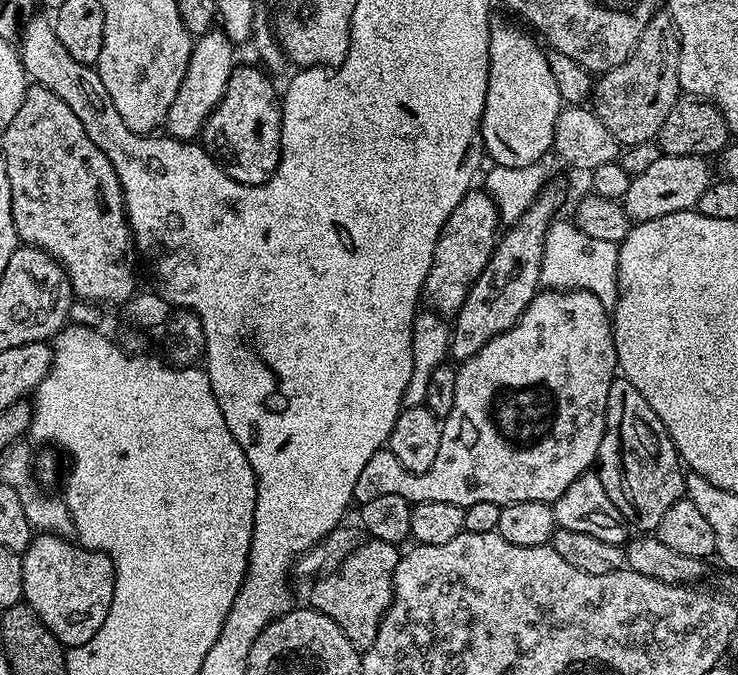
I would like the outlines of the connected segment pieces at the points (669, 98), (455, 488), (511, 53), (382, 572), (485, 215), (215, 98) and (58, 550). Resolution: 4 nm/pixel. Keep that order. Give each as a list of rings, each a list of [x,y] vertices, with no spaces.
[[[661,10],[654,13],[650,22],[646,22],[646,30],[642,30],[626,62],[614,66],[595,81],[595,114],[620,145],[637,144],[659,137],[662,122],[666,122],[666,114],[674,110],[676,101],[682,96],[679,65],[680,35],[676,33],[672,15]]]
[[[540,290],[526,306],[524,313],[504,333],[490,338],[476,354],[463,361],[456,368],[454,382],[454,404],[450,406],[450,414],[440,425],[442,442],[438,442],[438,455],[434,458],[434,466],[425,472],[411,472],[394,458],[394,454],[381,450],[362,466],[362,474],[358,474],[358,483],[354,485],[353,501],[357,505],[371,502],[373,498],[382,498],[382,494],[398,494],[398,498],[406,498],[411,505],[422,502],[454,502],[458,507],[466,509],[474,502],[494,502],[498,505],[514,502],[542,502],[552,504],[559,496],[566,494],[570,482],[578,479],[583,472],[589,471],[596,463],[596,455],[602,446],[602,434],[606,426],[606,398],[610,394],[610,386],[617,379],[618,365],[616,347],[612,337],[612,317],[609,309],[594,298],[594,294],[579,290]]]
[[[489,19],[490,62],[488,63],[488,85],[486,102],[480,123],[480,133],[484,139],[484,150],[497,166],[501,168],[525,168],[531,164],[540,164],[547,152],[553,151],[552,139],[554,126],[562,107],[558,86],[554,74],[550,74],[548,52],[539,48],[526,33],[523,27],[515,28],[504,20]]]
[[[369,539],[368,544],[357,543],[356,549],[343,562],[321,575],[312,588],[311,607],[316,608],[326,618],[338,622],[342,634],[350,638],[357,650],[368,648],[374,642],[378,626],[392,604],[392,571],[396,560],[380,560],[380,541]]]
[[[469,190],[465,194],[462,202],[458,202],[454,214],[450,214],[450,218],[441,228],[440,237],[434,246],[430,274],[424,280],[423,303],[444,318],[451,317],[459,311],[472,284],[487,266],[498,241],[496,224],[501,223],[501,218],[496,211],[496,203],[487,191],[476,191]]]
[[[222,30],[206,32],[195,37],[192,42],[190,62],[186,66],[186,74],[178,86],[178,94],[174,102],[170,102],[168,119],[166,121],[167,135],[175,140],[195,141],[204,128],[206,118],[215,110],[230,80],[234,67],[232,61],[234,45]]]
[[[36,534],[20,561],[23,603],[38,616],[42,626],[46,626],[46,630],[50,630],[50,634],[54,634],[65,649],[90,642],[90,638],[98,634],[102,622],[106,622],[106,614],[110,610],[114,594],[111,558],[62,536]]]

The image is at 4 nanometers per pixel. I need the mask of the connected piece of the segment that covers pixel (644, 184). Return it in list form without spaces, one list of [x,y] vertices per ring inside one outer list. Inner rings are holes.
[[[660,155],[658,162],[642,170],[642,174],[632,177],[630,190],[626,190],[623,206],[629,221],[653,220],[662,214],[687,212],[695,209],[698,198],[711,186],[714,168],[703,156],[666,156]]]

